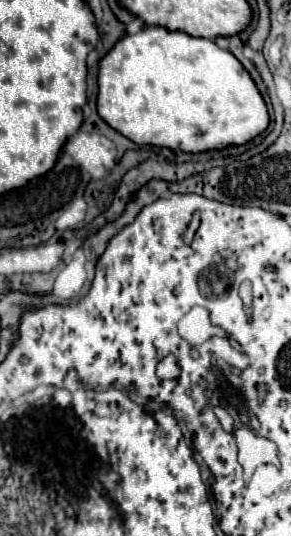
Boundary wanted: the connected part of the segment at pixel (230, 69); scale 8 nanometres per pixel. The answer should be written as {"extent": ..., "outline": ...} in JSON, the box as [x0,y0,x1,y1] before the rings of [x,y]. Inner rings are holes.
{"extent":[98,27,270,153],"outline":[[[144,27],[136,35],[126,35],[100,61],[98,113],[110,127],[138,145],[166,147],[186,153],[244,145],[266,131],[270,123],[266,101],[262,99],[256,83],[228,49],[220,49],[212,39],[168,31],[166,27]]]}

